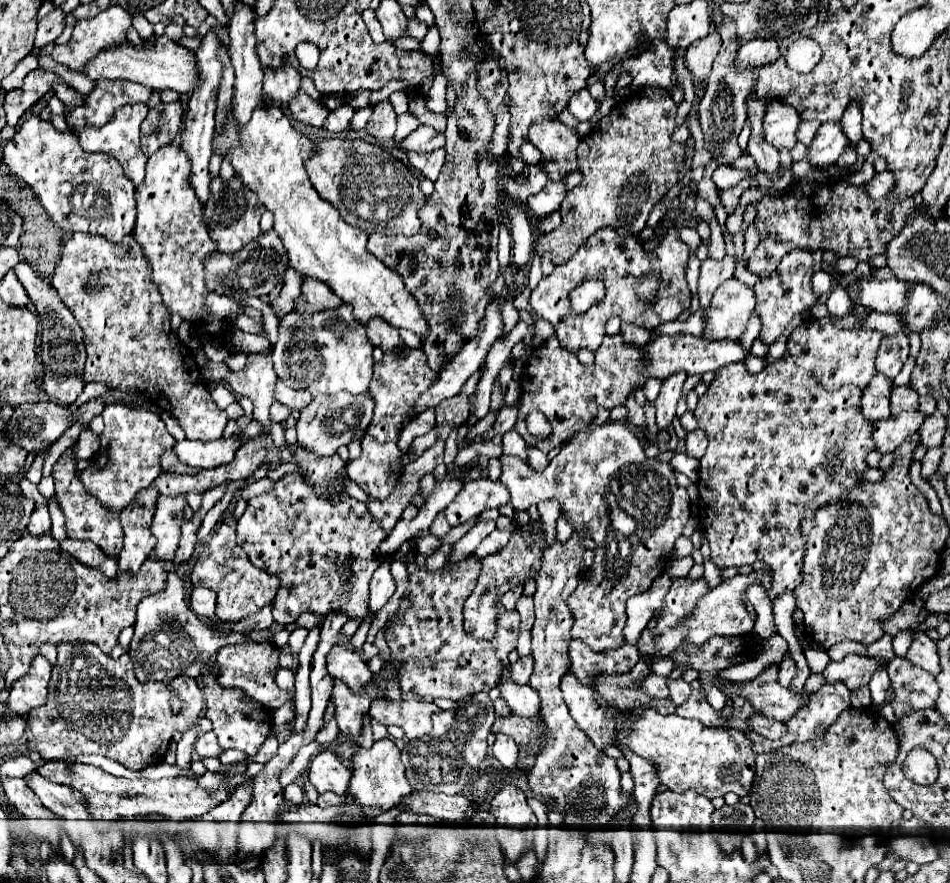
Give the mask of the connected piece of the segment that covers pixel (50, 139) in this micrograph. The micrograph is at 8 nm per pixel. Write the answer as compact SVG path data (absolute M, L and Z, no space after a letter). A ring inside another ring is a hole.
M30 117L22 123L22 127L16 129L16 135L4 145L4 161L12 169L12 173L40 197L40 203L50 215L52 221L60 225L64 231L84 231L84 233L98 233L108 241L122 241L126 235L132 233L136 223L136 203L134 203L134 183L122 173L122 165L106 153L88 153L80 147L80 141L76 133L60 133L52 127L50 121ZM116 197L118 197L118 227L112 227L112 219L116 219Z

